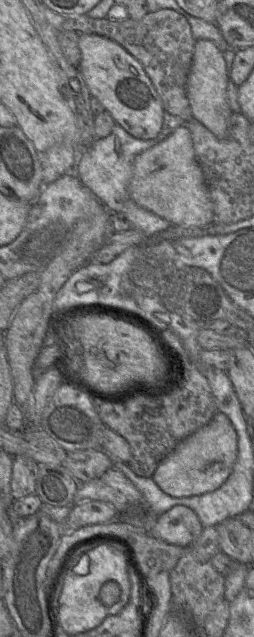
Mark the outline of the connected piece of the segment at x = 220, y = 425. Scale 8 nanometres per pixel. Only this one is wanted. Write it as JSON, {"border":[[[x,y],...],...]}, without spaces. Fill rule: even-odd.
{"border":[[[220,411],[203,427],[185,438],[157,466],[151,476],[172,497],[189,497],[219,488],[231,474],[238,453],[238,437],[230,419]]]}

